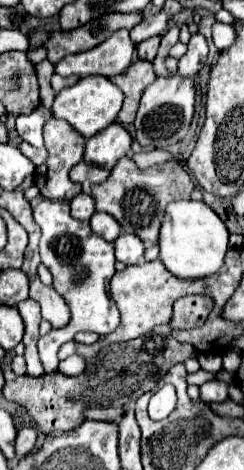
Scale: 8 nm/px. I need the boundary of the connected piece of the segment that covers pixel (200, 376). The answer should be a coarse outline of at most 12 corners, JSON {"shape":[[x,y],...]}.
{"shape":[[200,369],[187,375],[188,385],[200,387],[212,380],[212,374]]}

